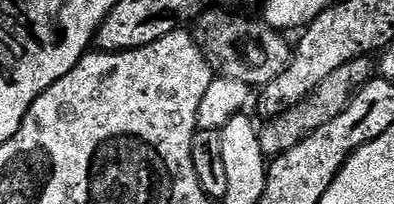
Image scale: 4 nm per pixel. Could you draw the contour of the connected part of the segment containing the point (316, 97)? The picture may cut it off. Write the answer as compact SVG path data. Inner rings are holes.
M372 56L354 58L350 62L346 62L346 66L338 66L338 70L334 70L334 74L329 74L325 80L318 82L318 86L314 86L312 93L302 102L298 102L298 106L290 106L290 110L286 110L286 114L278 114L272 120L263 121L259 125L258 131L265 157L275 158L286 154L286 150L298 146L298 142L302 142L302 138L310 138L310 134L314 134L314 130L319 130L321 126L326 126L326 122L338 118L338 114L342 114L342 110L346 110L346 106L350 106L350 102L358 94L360 87L369 84L377 72L378 64Z

